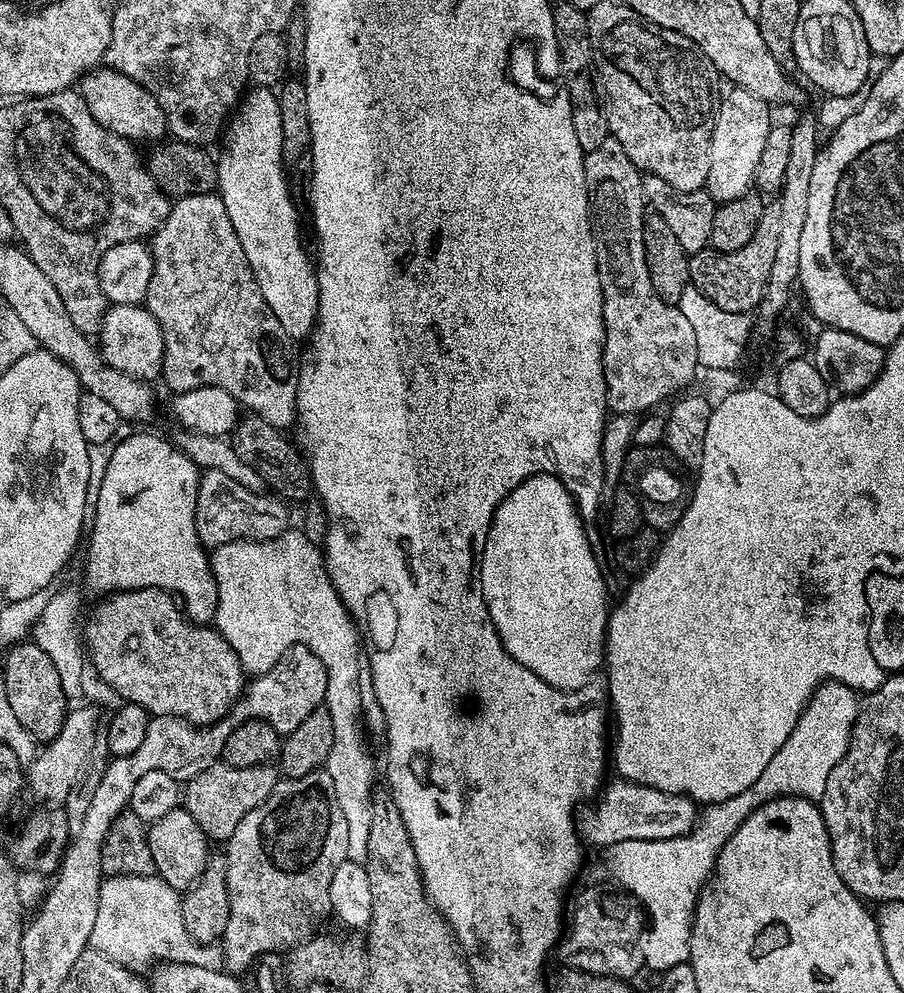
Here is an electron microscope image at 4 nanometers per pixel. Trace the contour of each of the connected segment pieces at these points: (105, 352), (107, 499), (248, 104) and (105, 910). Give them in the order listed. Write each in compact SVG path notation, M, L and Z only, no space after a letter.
M114 304L102 318L98 351L114 370L122 370L135 380L155 381L164 371L164 335L147 307L139 304Z
M133 431L117 443L106 466L106 478L102 478L102 490L98 490L98 510L94 514L94 530L87 537L88 565L84 576L88 584L99 594L129 592L135 588L162 588L177 590L192 580L192 568L196 568L196 616L199 623L208 626L216 619L217 590L212 577L209 553L198 538L196 529L196 503L201 469L190 457L184 455L175 443L151 436L148 432Z
M256 86L251 90L252 93L249 91L237 103L222 136L224 149L220 156L218 152L216 166L218 195L226 206L226 214L230 214L230 226L234 226L238 242L242 242L246 262L258 282L258 290L262 290L262 298L266 298L266 306L270 306L274 318L278 318L282 330L286 330L293 342L307 341L316 326L318 278L313 257L308 257L307 250L300 245L300 216L296 213L292 192L284 181L286 165L282 154L282 110L278 110L278 95L271 87Z
M153 874L151 876L108 876L100 886L100 905L98 906L98 918L94 918L94 930L90 941L91 947L97 948L102 954L109 956L111 960L119 960L121 964L137 966L136 964L148 964L151 960L155 962L167 962L170 964L193 964L194 966L206 966L207 968L219 969L222 964L222 952L219 947L211 944L200 944L192 940L190 934L186 934L186 922L182 922L182 896L175 888L171 888L165 880Z

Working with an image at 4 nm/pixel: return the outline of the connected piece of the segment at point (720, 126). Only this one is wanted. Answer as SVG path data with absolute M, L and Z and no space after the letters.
M732 86L729 89L725 96L723 93L719 97L710 138L710 174L706 191L717 205L753 191L758 162L762 159L762 149L766 147L766 134L770 134L774 123L774 117L768 113L771 112L769 105L762 98L750 94L745 88Z

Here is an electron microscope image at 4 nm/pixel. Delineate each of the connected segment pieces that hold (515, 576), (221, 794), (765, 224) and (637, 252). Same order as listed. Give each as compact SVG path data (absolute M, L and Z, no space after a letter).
M527 476L513 492L505 496L504 501L496 507L496 513L492 516L492 525L486 538L486 546L482 550L478 561L478 575L480 578L480 589L482 598L486 602L486 610L490 614L492 624L496 628L498 638L502 646L526 670L535 670L546 680L551 680L552 684L569 685L581 684L584 677L591 672L596 664L599 655L606 654L606 637L608 634L608 614L610 603L608 604L608 592L604 589L604 576L600 573L600 564L596 561L596 556L592 553L592 544L588 541L588 536L584 533L586 527L582 519L576 502L572 498L566 485L557 476Z
M223 762L211 764L206 770L187 781L182 788L182 806L202 826L204 835L209 841L226 842L230 834L234 834L238 822L250 814L274 790L278 782L278 772L272 764L259 764L258 766L230 766Z
M769 203L758 222L758 230L754 230L754 238L750 238L750 242L742 246L742 250L718 252L707 247L701 252L691 253L688 257L691 287L706 294L706 298L722 306L722 310L751 313L759 309L760 299L770 278L770 266L774 263L780 241L781 219L782 210L779 203Z
M608 135L606 142L601 142L597 148L584 153L584 173L586 174L586 186L588 187L588 210L590 213L590 229L592 237L596 240L596 257L598 258L598 282L602 286L602 314L604 315L604 381L606 382L606 398L608 407L613 413L622 416L636 416L647 413L655 404L663 402L667 396L675 397L679 388L684 388L692 380L692 375L698 371L698 342L694 339L694 329L690 322L680 313L679 307L668 304L654 290L650 282L650 270L646 266L646 254L649 249L646 247L646 233L644 231L644 210L646 201L644 198L644 176L639 168L630 162L626 150L622 150L622 142L618 142Z

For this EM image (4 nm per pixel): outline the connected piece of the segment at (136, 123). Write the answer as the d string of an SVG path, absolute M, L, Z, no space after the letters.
M97 66L80 77L78 88L90 114L106 130L133 142L160 142L169 135L166 114L162 106L158 106L154 94L150 94L150 90L134 82L134 78L126 78L126 74L116 72L107 66Z

